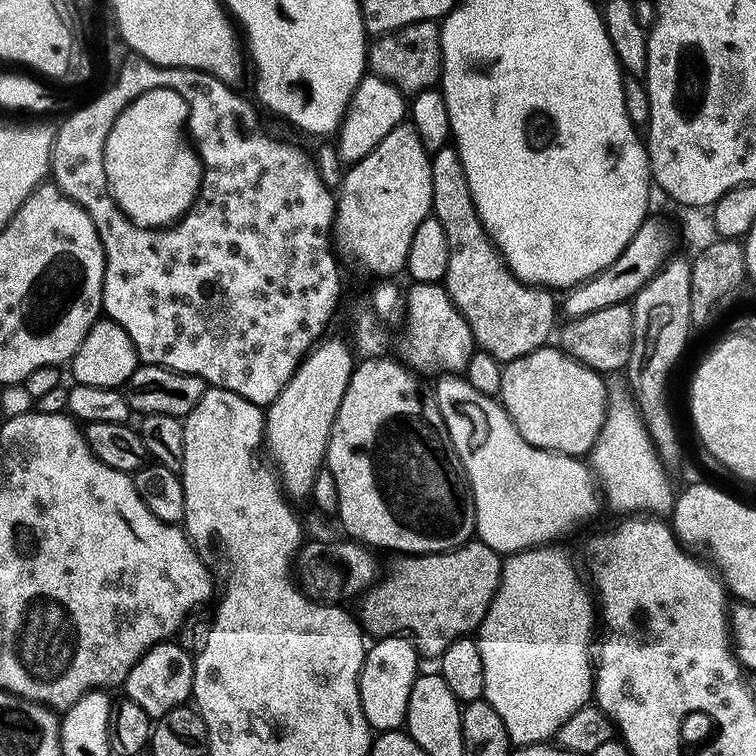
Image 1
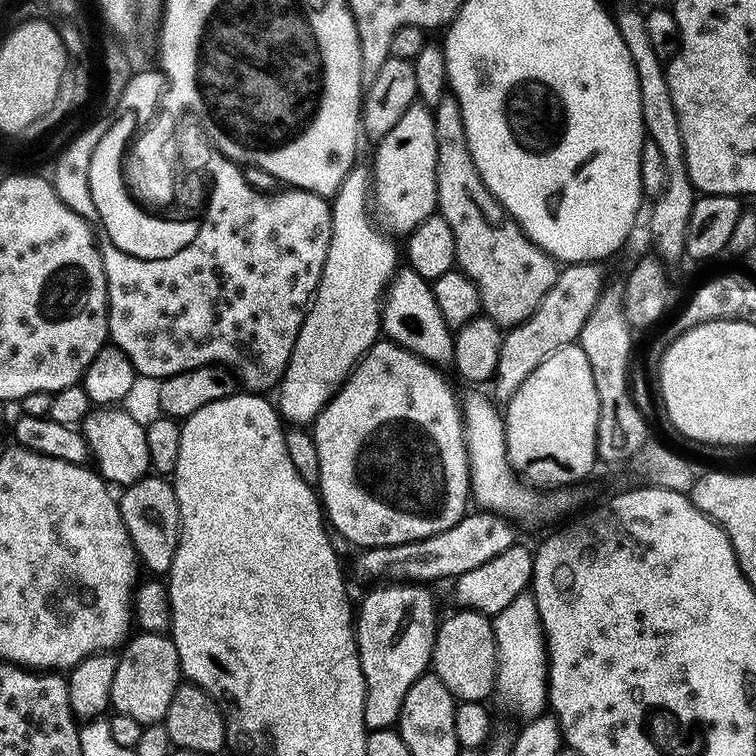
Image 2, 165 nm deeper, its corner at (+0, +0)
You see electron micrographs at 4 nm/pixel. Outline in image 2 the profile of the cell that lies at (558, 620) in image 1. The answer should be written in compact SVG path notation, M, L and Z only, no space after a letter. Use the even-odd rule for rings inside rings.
M531 594L514 598L506 610L494 617L492 629L496 635L495 695L523 718L541 715L548 703L548 649L535 598Z

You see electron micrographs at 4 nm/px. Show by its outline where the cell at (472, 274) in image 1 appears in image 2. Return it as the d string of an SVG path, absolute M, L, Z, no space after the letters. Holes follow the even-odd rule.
M445 95L434 105L434 138L436 139L436 207L439 216L454 230L454 246L456 247L456 263L459 271L464 272L478 286L480 306L483 315L489 316L501 329L513 328L521 324L546 298L550 286L554 286L558 275L558 264L548 253L543 252L530 237L520 229L520 225L509 216L508 212L494 198L494 194L482 182L478 174L478 166L474 166L474 158L470 154L470 146L466 142L466 130L462 126L462 110L455 96Z

